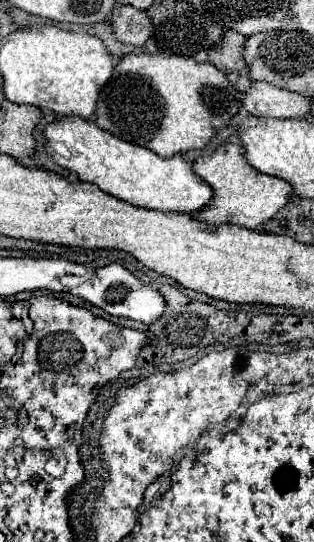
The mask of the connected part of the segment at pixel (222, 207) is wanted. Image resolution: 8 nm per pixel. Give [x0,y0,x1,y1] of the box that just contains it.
[194,142,292,230]

